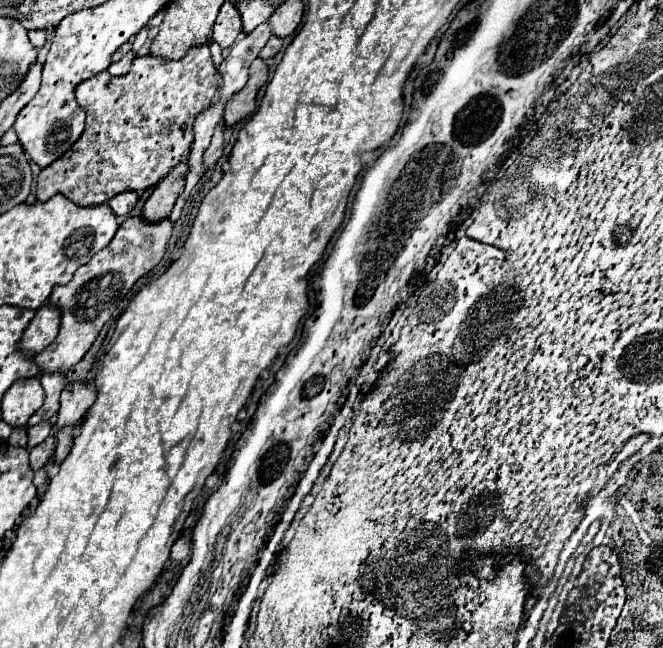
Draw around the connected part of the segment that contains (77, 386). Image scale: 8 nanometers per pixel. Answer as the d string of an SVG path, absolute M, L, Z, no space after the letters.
M70 383L62 391L60 411L58 411L58 429L78 425L86 411L90 409L92 401L96 399L96 389L90 383Z

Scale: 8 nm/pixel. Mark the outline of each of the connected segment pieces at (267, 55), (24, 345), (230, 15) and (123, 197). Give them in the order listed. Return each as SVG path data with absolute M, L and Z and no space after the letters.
M270 37L270 41L266 43L266 49L262 49L260 51L260 59L272 59L276 53L280 53L282 51L282 39L278 39L278 37Z
M42 305L36 311L36 317L28 325L28 329L24 331L20 349L32 355L44 351L56 339L60 319L62 319L62 309L56 309L54 305Z
M226 1L218 13L214 31L212 31L212 41L216 41L222 49L230 49L238 35L242 33L242 21L238 17L238 9Z
M126 191L126 193L120 193L118 197L110 199L110 201L108 201L108 205L110 205L110 209L114 211L114 215L126 217L126 215L134 209L136 201L138 201L138 195L136 195L134 191Z

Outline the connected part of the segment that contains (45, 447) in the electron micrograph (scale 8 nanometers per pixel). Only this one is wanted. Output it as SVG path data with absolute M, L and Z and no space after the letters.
M50 435L50 437L46 437L44 443L40 443L34 449L30 449L30 467L34 471L40 469L40 467L44 467L48 463L48 459L54 455L54 443L56 443L56 437Z

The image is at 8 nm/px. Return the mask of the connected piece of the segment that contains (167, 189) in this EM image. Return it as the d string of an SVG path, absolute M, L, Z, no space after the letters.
M180 163L178 167L174 167L168 177L164 177L156 187L154 187L154 193L152 197L146 201L144 205L144 211L142 211L142 217L144 221L148 223L158 223L158 221L164 221L170 217L172 213L172 207L178 199L178 195L184 191L184 177L186 177L186 171L188 171L188 163Z

